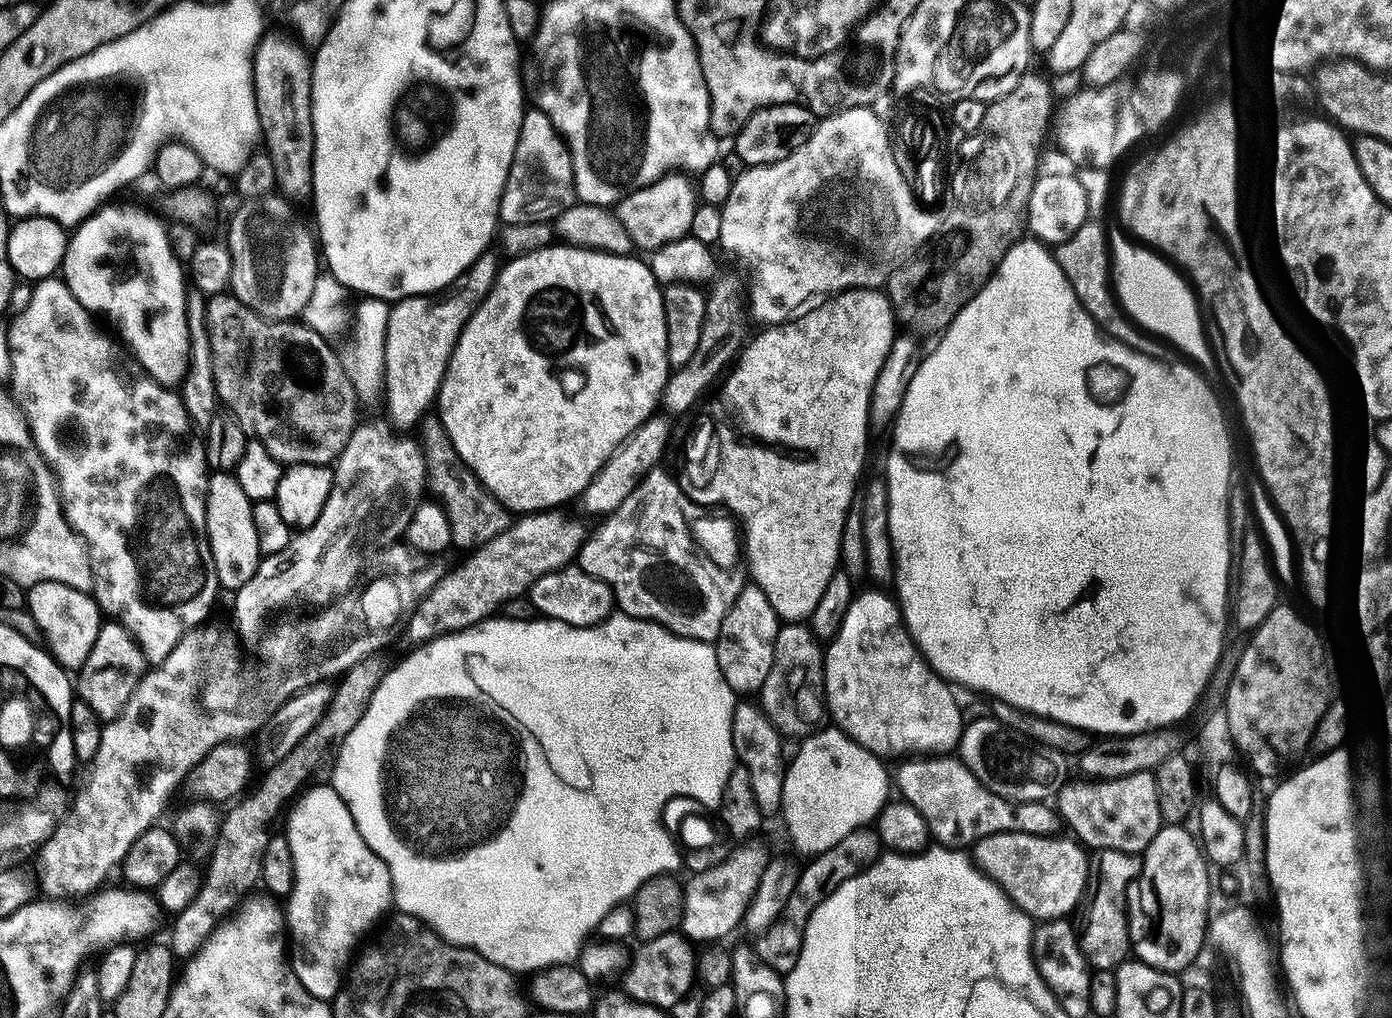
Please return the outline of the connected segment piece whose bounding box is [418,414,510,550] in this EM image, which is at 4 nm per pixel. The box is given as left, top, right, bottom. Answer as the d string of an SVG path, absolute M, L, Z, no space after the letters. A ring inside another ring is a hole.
M425 415L418 425L419 432L418 443L424 453L426 488L429 493L436 495L433 496L435 503L444 509L450 522L453 545L457 549L460 547L463 550L475 550L505 532L510 523L509 509L494 499L480 479L464 465L462 458L454 450L454 442L450 434L446 434L439 415Z

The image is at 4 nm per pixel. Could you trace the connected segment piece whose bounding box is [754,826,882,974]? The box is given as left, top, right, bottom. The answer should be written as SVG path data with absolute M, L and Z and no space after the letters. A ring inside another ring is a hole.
M865 826L846 834L846 838L842 838L842 842L830 846L830 850L811 857L807 861L808 865L799 869L794 890L790 894L790 898L786 898L786 904L782 906L778 916L764 932L755 937L754 947L758 958L762 958L762 962L766 962L766 966L770 966L775 972L786 974L790 970L794 970L794 966L798 962L798 954L804 945L804 935L806 926L810 922L810 914L814 914L816 907L835 888L842 886L842 882L864 872L881 854L880 836L871 827Z

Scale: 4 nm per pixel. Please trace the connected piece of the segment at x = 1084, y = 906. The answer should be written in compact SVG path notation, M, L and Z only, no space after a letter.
M1105 848L1093 851L1088 858L1088 881L1084 884L1084 894L1078 905L1078 935L1080 938L1080 949L1084 955L1085 961L1096 970L1114 970L1117 965L1124 963L1130 952L1130 940L1128 944L1128 887L1133 887L1134 881L1140 875L1141 857L1134 852L1123 852L1122 850L1106 850Z

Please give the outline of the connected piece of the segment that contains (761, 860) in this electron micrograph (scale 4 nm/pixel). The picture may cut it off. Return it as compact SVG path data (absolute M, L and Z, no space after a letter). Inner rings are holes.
M744 842L741 848L733 847L728 857L710 870L697 872L692 881L684 884L684 919L682 932L688 940L698 942L720 942L723 936L741 927L748 903L756 897L758 882L770 862L770 855L760 844Z

